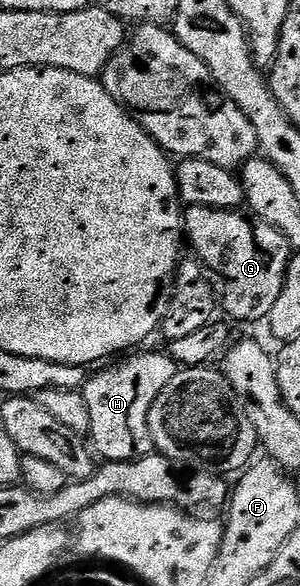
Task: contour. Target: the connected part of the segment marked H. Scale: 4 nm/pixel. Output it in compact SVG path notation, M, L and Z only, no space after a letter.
M141 351L130 352L128 356L121 359L126 361L118 360L113 363L118 365L113 365L110 369L98 368L96 370L98 373L94 377L92 374L83 386L87 411L91 411L91 427L88 436L93 437L91 445L96 456L105 463L135 461L154 452L149 430L151 403L155 403L159 391L163 391L163 387L167 387L167 383L175 379L179 368L168 352L137 352Z

